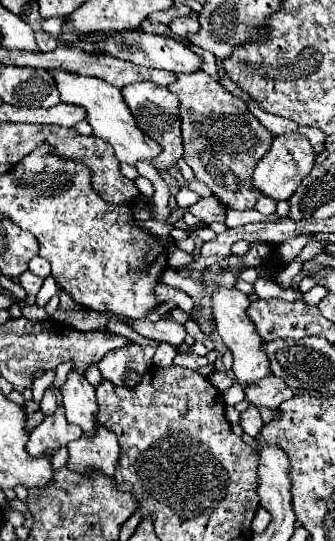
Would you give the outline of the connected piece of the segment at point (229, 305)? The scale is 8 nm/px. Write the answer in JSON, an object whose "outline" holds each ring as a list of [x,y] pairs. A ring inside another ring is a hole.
{"outline":[[[217,289],[213,293],[213,315],[215,315],[215,325],[217,333],[223,339],[223,343],[231,353],[233,353],[233,375],[235,381],[241,387],[249,387],[257,383],[259,379],[267,377],[271,373],[269,369],[269,359],[263,349],[263,339],[255,329],[255,323],[247,317],[247,307],[249,307],[249,297],[241,291],[233,289]]]}

